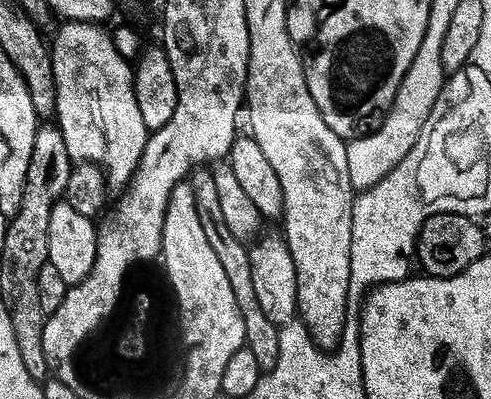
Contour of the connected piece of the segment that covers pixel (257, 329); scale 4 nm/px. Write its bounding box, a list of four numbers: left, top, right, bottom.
[189,167,280,372]

